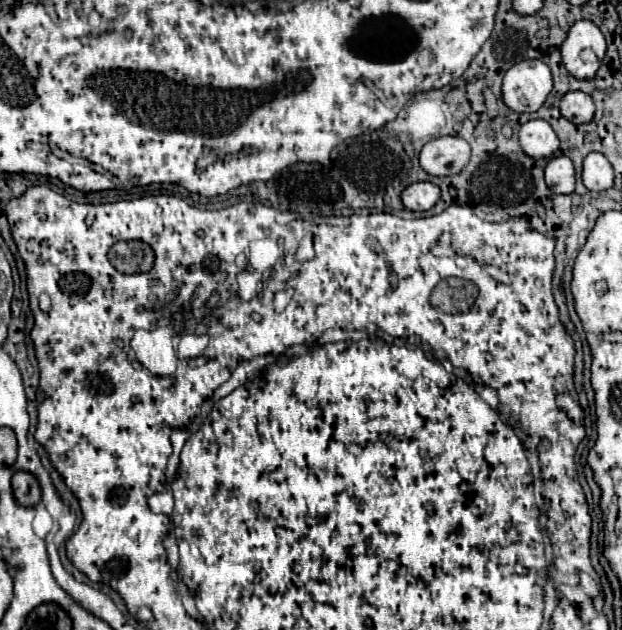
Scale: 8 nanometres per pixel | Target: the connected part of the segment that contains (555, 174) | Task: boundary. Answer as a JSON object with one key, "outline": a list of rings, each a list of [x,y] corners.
{"outline":[[[550,157],[546,165],[546,185],[554,193],[572,193],[574,191],[574,165],[568,157]]]}

